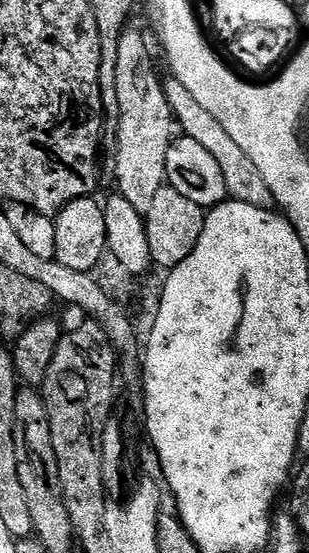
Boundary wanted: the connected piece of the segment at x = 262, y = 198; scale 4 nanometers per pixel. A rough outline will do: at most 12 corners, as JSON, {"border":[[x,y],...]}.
{"border":[[169,76],[179,132],[210,151],[229,198],[271,210],[266,179],[226,127]]}

